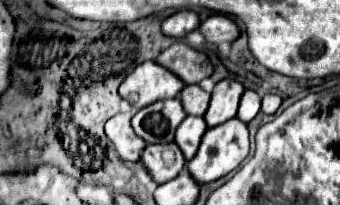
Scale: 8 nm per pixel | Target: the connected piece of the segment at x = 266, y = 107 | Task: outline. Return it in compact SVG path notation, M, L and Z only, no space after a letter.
M267 93L267 95L263 97L263 103L261 103L261 111L263 111L263 113L267 113L267 115L271 115L271 113L275 113L275 111L279 109L281 101L283 101L283 99L281 99L279 95Z

